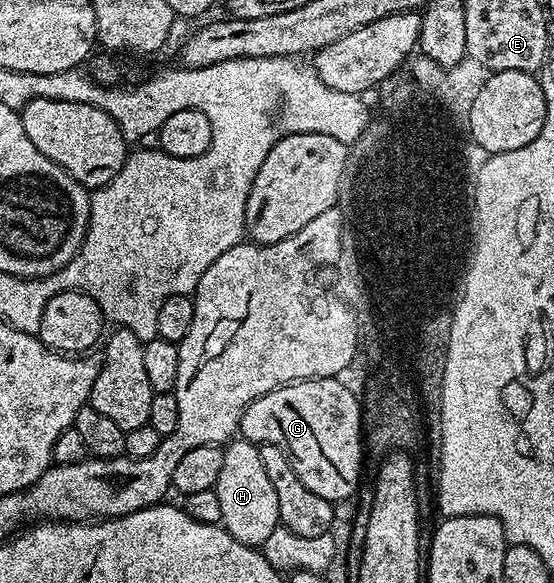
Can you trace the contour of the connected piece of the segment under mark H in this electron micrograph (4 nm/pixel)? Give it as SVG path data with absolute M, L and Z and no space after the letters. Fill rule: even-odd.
M240 437L224 444L223 466L215 490L219 497L220 526L224 527L231 537L235 537L235 541L261 549L267 537L270 537L280 524L281 518L279 497L275 497L275 488L267 478L267 468L263 466L258 444Z

